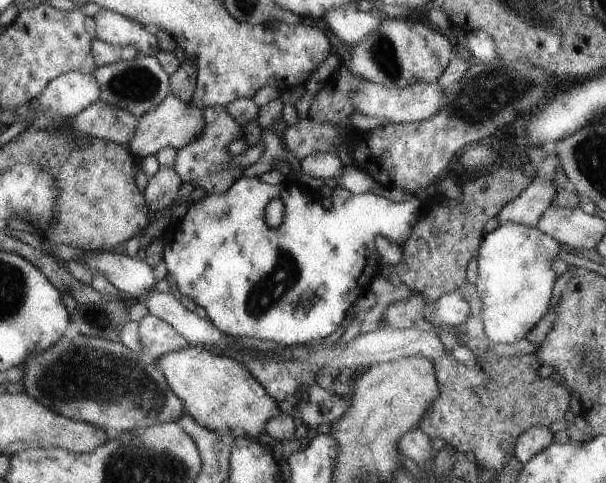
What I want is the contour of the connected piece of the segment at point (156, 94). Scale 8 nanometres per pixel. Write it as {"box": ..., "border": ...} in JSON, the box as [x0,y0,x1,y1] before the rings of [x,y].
{"box":[93,54,170,117],"border":[[[137,54],[133,59],[119,60],[98,67],[93,76],[100,87],[101,101],[124,109],[137,117],[155,109],[170,94],[170,75],[163,70],[155,56]]]}

